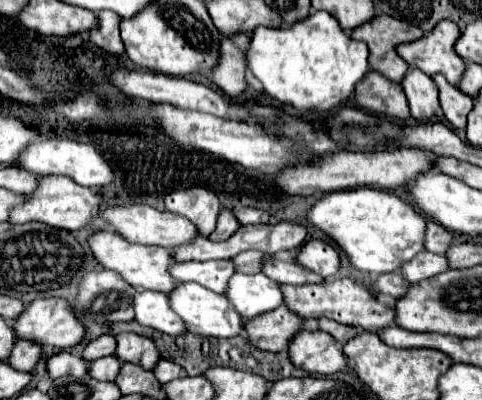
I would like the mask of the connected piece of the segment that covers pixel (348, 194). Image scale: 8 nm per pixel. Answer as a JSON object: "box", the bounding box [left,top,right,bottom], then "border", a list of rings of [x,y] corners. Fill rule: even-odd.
{"box":[307,188,427,274],"border":[[[355,188],[355,190],[341,190],[327,194],[307,212],[307,218],[325,234],[329,234],[347,252],[349,262],[357,270],[369,274],[385,274],[385,272],[401,270],[401,266],[407,264],[407,260],[413,260],[423,250],[425,228],[427,228],[427,218],[421,212],[417,212],[409,202],[401,200],[393,192],[375,190],[375,188]]]}

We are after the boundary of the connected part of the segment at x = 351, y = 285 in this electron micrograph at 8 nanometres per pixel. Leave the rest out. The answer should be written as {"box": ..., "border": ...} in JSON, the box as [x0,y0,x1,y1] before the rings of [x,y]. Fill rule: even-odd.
{"box":[281,278,395,332],"border":[[[353,278],[333,280],[331,284],[323,282],[323,284],[305,284],[305,286],[281,286],[281,290],[283,290],[285,304],[303,318],[325,316],[335,322],[357,326],[357,328],[363,328],[369,332],[379,332],[379,330],[395,324],[395,308],[381,306],[377,302],[377,298],[369,292],[369,288]]]}

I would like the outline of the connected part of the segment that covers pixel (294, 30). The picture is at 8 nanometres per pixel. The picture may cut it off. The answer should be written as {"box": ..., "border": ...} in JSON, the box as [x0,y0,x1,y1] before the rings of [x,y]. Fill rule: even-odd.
{"box":[245,12,369,114],"border":[[[313,12],[289,28],[267,28],[267,26],[255,28],[251,32],[251,42],[245,52],[245,64],[247,64],[247,70],[251,70],[261,80],[265,92],[271,98],[283,104],[289,104],[301,112],[321,114],[343,104],[353,94],[355,84],[369,70],[367,56],[369,56],[367,44],[347,36],[341,30],[339,22],[329,12]]]}

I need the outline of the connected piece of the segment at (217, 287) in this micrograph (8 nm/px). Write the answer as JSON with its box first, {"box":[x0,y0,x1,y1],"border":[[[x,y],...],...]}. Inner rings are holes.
{"box":[171,260,235,294],"border":[[[213,260],[213,262],[179,262],[171,268],[171,276],[177,282],[197,282],[217,294],[227,290],[227,280],[235,274],[233,260]]]}

